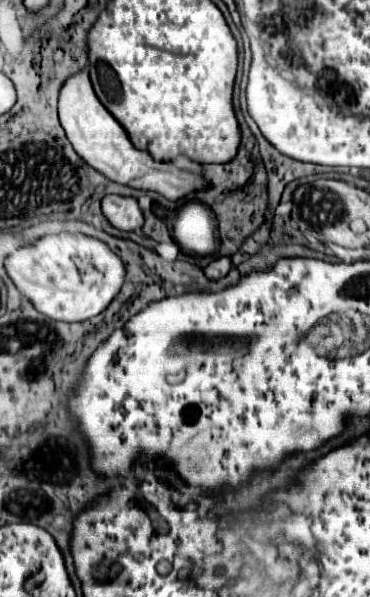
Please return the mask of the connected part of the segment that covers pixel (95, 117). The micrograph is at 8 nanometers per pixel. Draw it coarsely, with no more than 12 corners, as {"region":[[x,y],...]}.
{"region":[[86,70],[58,116],[80,158],[112,182],[172,202],[208,188],[156,162],[98,102]]}

